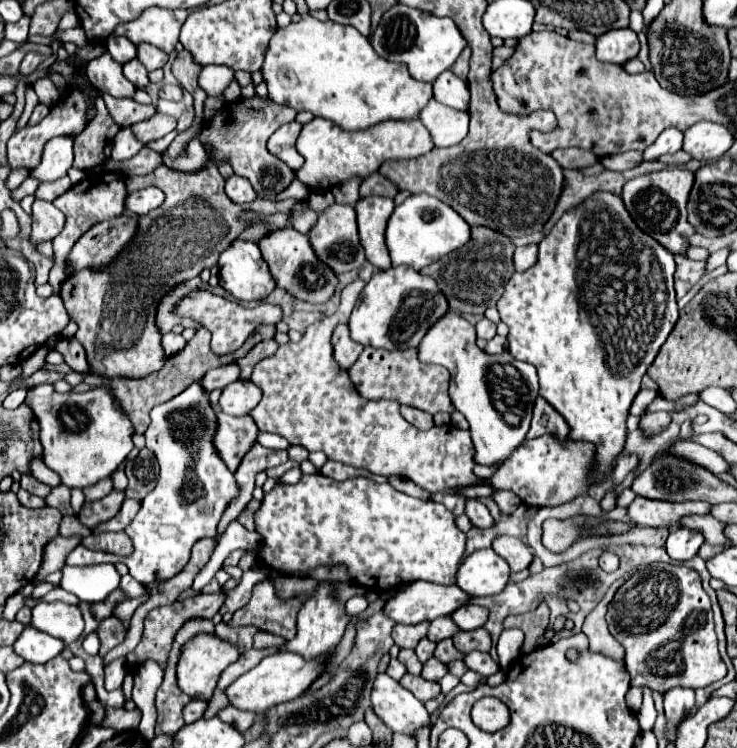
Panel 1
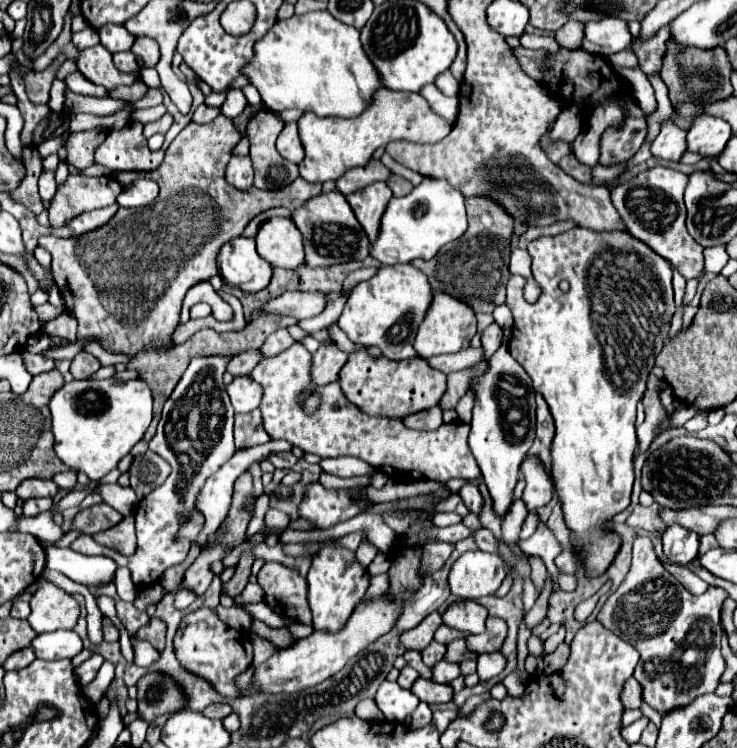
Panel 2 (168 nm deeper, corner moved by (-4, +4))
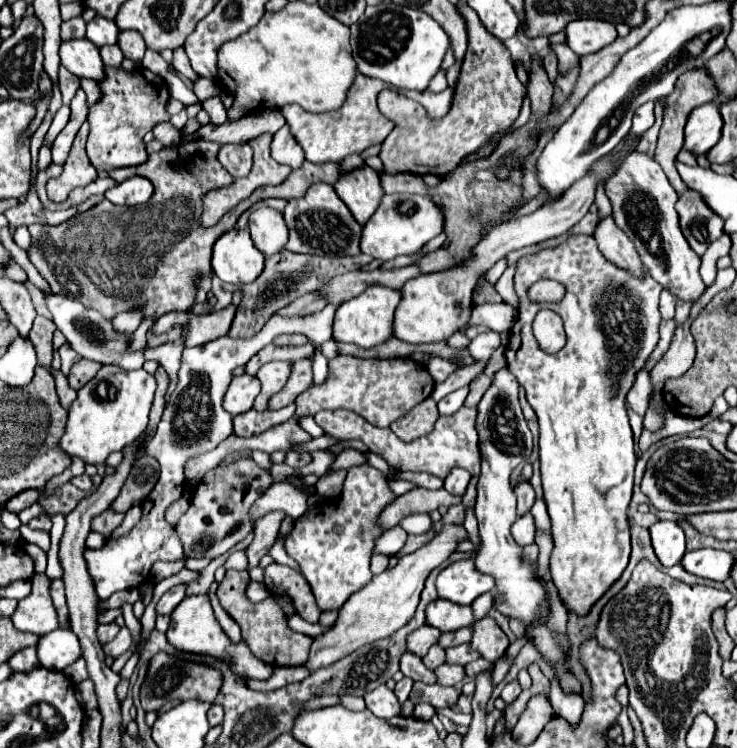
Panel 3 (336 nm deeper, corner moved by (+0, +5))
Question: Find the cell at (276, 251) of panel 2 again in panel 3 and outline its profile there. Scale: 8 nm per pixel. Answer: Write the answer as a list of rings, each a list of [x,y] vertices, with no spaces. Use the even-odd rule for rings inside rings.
[[[257,208],[249,216],[249,232],[257,250],[265,256],[277,254],[287,244],[287,224],[283,214],[271,208]]]

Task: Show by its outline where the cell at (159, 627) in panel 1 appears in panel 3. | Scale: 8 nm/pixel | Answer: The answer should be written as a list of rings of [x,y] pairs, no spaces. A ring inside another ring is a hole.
[[[269,512],[267,516],[263,516],[263,518],[259,518],[259,520],[255,522],[255,528],[253,528],[255,538],[253,538],[253,542],[247,546],[247,550],[245,550],[247,562],[249,562],[249,564],[247,564],[247,570],[255,568],[255,566],[259,564],[261,556],[265,556],[267,550],[273,546],[275,538],[277,538],[277,534],[279,534],[279,526],[281,526],[283,516],[285,516],[283,512]]]

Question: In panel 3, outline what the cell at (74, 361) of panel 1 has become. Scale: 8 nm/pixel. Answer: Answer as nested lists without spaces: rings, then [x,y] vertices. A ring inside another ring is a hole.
[[[79,360],[77,364],[73,364],[73,368],[71,368],[69,376],[67,376],[69,386],[73,390],[79,390],[81,386],[85,386],[97,374],[99,368],[101,368],[101,364],[93,364],[91,360]]]

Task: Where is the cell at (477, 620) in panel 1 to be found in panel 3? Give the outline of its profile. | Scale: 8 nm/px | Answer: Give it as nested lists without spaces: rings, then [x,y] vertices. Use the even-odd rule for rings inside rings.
[[[435,600],[427,606],[427,624],[439,628],[441,632],[453,632],[465,626],[471,626],[473,612],[471,606],[461,606],[461,604],[451,604],[447,600]]]

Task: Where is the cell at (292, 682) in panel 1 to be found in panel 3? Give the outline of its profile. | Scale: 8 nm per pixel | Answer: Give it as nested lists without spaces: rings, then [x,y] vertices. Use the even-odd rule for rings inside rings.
[[[443,526],[443,530],[427,546],[419,548],[413,554],[403,556],[393,570],[385,570],[383,574],[373,576],[373,580],[365,588],[357,590],[345,602],[345,606],[339,610],[335,624],[327,632],[313,638],[305,668],[309,668],[309,672],[327,668],[335,664],[335,660],[341,660],[343,656],[349,656],[351,652],[355,652],[359,646],[387,638],[399,628],[403,628],[413,618],[413,612],[419,604],[419,594],[423,590],[423,584],[429,572],[437,568],[441,562],[445,562],[445,558],[455,550],[457,542],[465,538],[467,538],[467,532],[463,526]]]

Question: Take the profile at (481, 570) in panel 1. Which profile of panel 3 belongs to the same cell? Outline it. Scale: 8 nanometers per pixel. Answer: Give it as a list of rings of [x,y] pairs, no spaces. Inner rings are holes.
[[[473,558],[457,560],[443,568],[437,576],[439,598],[455,604],[471,604],[483,592],[493,590],[493,576],[483,576],[473,568]]]

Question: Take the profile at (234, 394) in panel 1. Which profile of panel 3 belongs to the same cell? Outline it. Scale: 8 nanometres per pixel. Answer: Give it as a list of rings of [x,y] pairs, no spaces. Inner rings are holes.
[[[247,374],[235,376],[225,392],[223,406],[227,412],[237,416],[237,414],[253,408],[253,402],[259,396],[259,392],[261,392],[261,384],[255,376],[247,376]]]

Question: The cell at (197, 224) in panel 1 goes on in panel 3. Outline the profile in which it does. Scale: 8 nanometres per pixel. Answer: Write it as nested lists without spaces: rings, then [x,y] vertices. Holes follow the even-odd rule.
[[[195,138],[195,142],[163,148],[151,154],[145,164],[135,166],[133,174],[145,176],[155,184],[155,192],[145,206],[127,208],[103,200],[89,212],[59,226],[31,224],[33,246],[27,252],[31,264],[51,284],[53,292],[79,300],[85,308],[101,312],[107,320],[129,310],[141,310],[143,320],[157,320],[167,312],[185,312],[193,306],[199,280],[213,274],[211,248],[215,240],[229,232],[247,208],[267,198],[293,200],[305,196],[313,182],[335,184],[339,178],[337,164],[305,162],[283,184],[257,188],[215,226],[205,228],[199,222],[205,192],[233,182],[231,174],[217,160],[219,148],[221,144]]]

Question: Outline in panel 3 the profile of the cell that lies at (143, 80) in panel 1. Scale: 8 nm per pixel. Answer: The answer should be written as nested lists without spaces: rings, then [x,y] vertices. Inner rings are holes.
[[[105,46],[101,48],[101,58],[105,62],[105,66],[121,66],[123,62],[123,52],[119,46]]]

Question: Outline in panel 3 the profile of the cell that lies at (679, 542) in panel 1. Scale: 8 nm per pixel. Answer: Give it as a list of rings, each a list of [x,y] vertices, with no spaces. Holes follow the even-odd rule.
[[[659,520],[649,528],[651,542],[655,548],[655,554],[663,566],[675,566],[683,560],[687,548],[685,548],[685,532],[677,522]]]

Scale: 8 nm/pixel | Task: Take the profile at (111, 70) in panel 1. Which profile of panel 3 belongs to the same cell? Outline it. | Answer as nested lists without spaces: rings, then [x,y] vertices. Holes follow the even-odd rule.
[[[87,38],[63,42],[59,56],[61,64],[79,78],[91,78],[97,82],[105,78],[105,64],[101,60],[99,48]]]

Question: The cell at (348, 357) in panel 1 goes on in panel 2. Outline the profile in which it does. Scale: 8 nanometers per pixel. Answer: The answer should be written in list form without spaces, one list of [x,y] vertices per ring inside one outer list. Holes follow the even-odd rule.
[[[321,345],[315,353],[313,353],[313,361],[311,361],[311,385],[297,397],[297,403],[303,403],[313,389],[317,387],[325,387],[333,381],[337,381],[341,365],[345,365],[347,361],[347,353],[341,353],[341,349],[337,349],[337,345]]]

